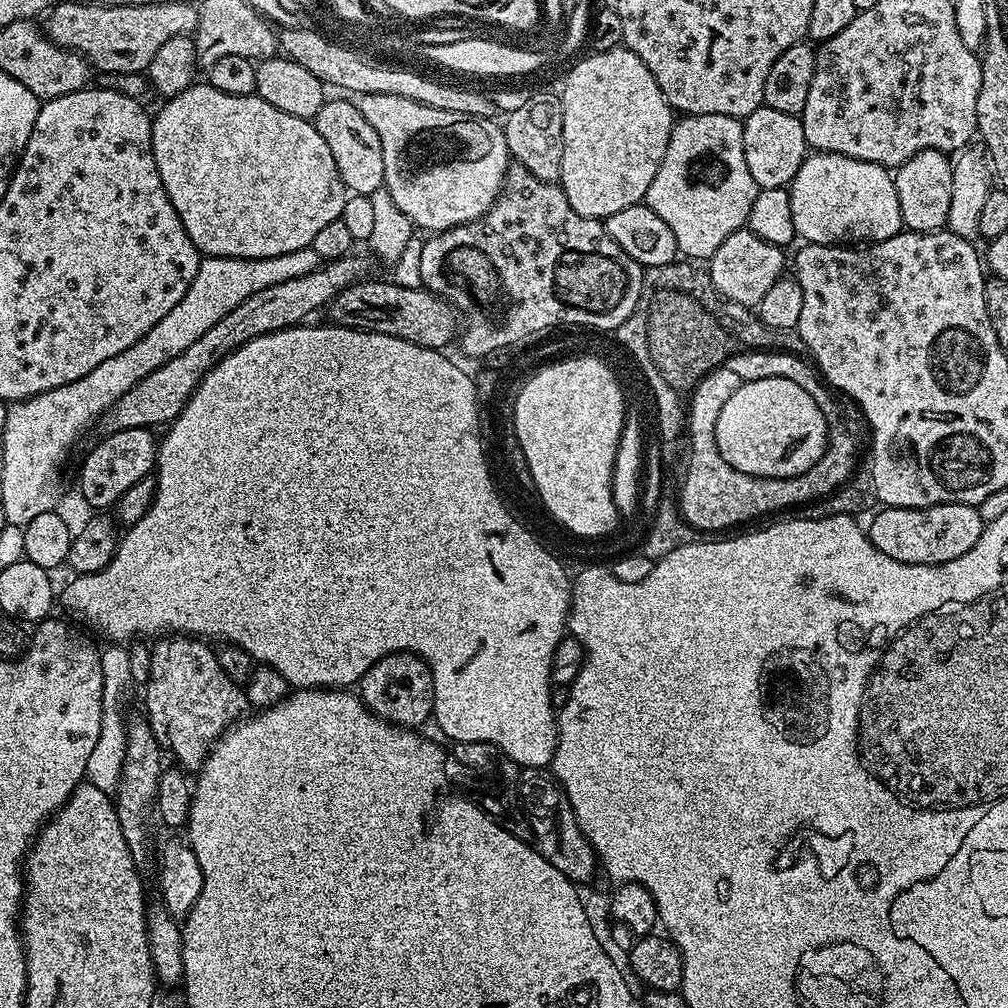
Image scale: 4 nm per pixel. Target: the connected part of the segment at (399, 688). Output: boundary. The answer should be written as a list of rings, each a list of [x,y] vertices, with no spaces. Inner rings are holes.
[[[395,652],[374,662],[374,666],[370,666],[370,670],[366,670],[360,679],[358,695],[378,718],[413,730],[419,729],[419,724],[424,724],[427,720],[429,723],[436,707],[432,671],[427,662],[415,652]]]

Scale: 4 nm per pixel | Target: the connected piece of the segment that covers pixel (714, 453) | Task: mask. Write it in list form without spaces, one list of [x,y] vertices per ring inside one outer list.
[[[746,351],[728,357],[726,366],[730,374],[734,374],[737,382],[758,378],[786,378],[798,382],[798,386],[805,388],[814,398],[814,402],[818,402],[818,410],[822,410],[822,418],[826,418],[831,440],[822,458],[818,458],[818,462],[803,474],[792,478],[766,478],[744,474],[742,471],[734,470],[718,450],[717,424],[718,414],[722,410],[720,404],[696,404],[696,399],[690,396],[686,411],[686,431],[689,438],[688,468],[678,490],[678,503],[681,516],[693,528],[704,534],[720,534],[723,533],[720,532],[723,528],[744,524],[747,520],[756,520],[759,516],[768,516],[771,512],[782,511],[783,508],[792,510],[798,504],[829,496],[831,492],[837,492],[853,479],[858,468],[856,440],[848,436],[848,424],[844,421],[839,406],[832,401],[833,393],[821,383],[813,365],[807,359],[785,351]]]

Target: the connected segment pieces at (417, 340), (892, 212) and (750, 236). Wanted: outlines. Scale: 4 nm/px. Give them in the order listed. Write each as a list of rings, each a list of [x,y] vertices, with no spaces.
[[[365,278],[359,284],[351,284],[330,301],[327,318],[340,328],[357,328],[374,334],[390,334],[390,338],[402,338],[414,342],[414,346],[447,349],[447,344],[457,339],[458,316],[451,304],[441,296],[435,296],[423,286],[411,288],[408,284],[391,284],[388,280]]]
[[[813,151],[805,155],[802,166],[798,166],[798,174],[794,174],[788,197],[796,235],[801,241],[809,244],[877,244],[886,238],[894,238],[904,228],[904,215],[898,206],[898,190],[893,173],[881,164],[862,162],[858,158],[850,158],[837,152]]]
[[[745,226],[730,234],[730,238],[726,238],[722,246],[718,246],[707,265],[707,275],[722,297],[752,310],[760,305],[766,290],[770,290],[770,286],[774,286],[774,282],[778,282],[780,277],[785,275],[784,252],[785,249],[781,245],[758,238],[758,234],[754,234]]]

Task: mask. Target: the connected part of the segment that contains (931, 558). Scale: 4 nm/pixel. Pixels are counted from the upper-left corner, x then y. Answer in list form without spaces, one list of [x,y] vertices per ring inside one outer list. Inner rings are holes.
[[[935,504],[929,508],[884,506],[879,510],[872,525],[867,525],[868,539],[882,554],[907,564],[941,564],[962,558],[978,542],[986,523],[975,504]]]

